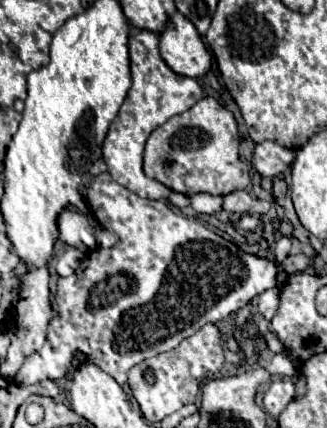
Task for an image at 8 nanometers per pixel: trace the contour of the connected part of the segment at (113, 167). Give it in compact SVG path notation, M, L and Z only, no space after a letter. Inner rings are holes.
M139 31L129 39L129 59L133 85L103 141L103 161L107 163L107 171L111 173L111 177L129 191L145 199L167 199L171 195L171 189L161 185L159 181L149 179L143 173L143 147L155 127L163 125L173 115L179 115L193 107L203 97L203 89L195 79L177 75L167 67L167 63L159 55L159 35L151 31Z

